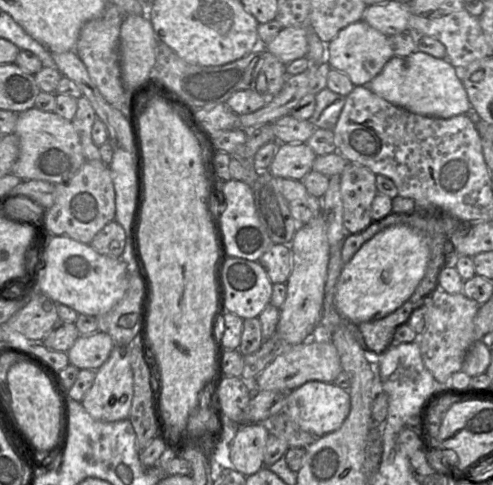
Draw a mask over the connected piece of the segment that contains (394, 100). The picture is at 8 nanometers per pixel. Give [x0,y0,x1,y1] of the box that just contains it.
[365,51,472,119]

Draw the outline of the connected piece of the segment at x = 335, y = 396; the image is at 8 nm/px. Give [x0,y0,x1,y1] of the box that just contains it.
[281,381,350,437]

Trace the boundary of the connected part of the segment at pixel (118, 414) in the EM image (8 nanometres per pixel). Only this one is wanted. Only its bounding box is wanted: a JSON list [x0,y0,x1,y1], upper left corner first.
[81,345,133,422]

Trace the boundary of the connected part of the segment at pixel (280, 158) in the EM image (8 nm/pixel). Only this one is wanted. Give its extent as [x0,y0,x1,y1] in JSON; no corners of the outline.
[268,143,317,180]

